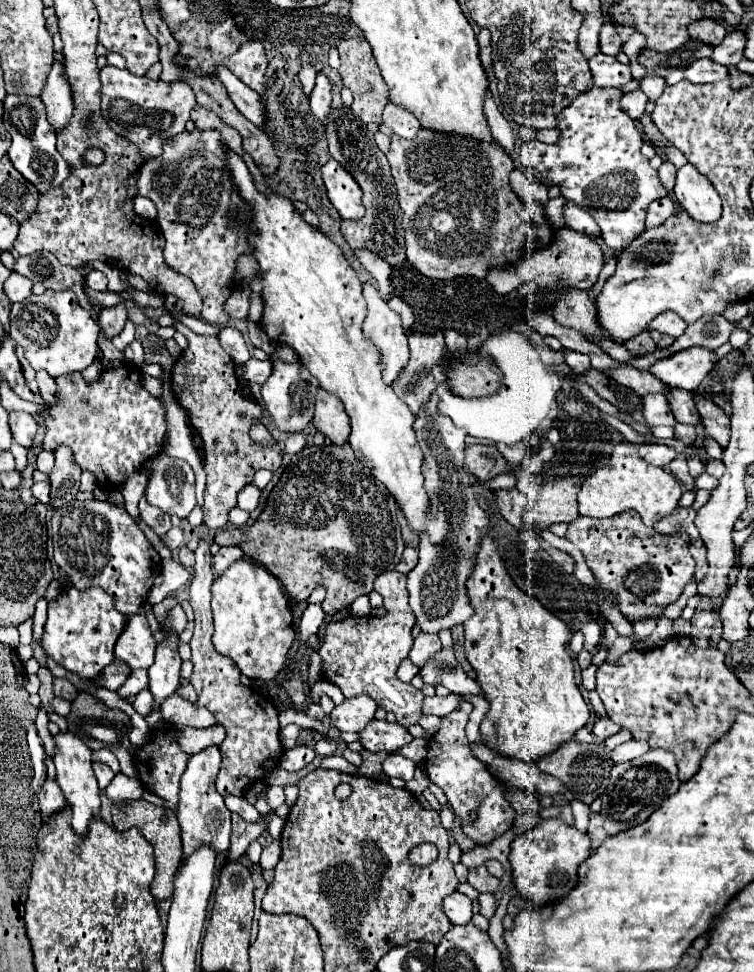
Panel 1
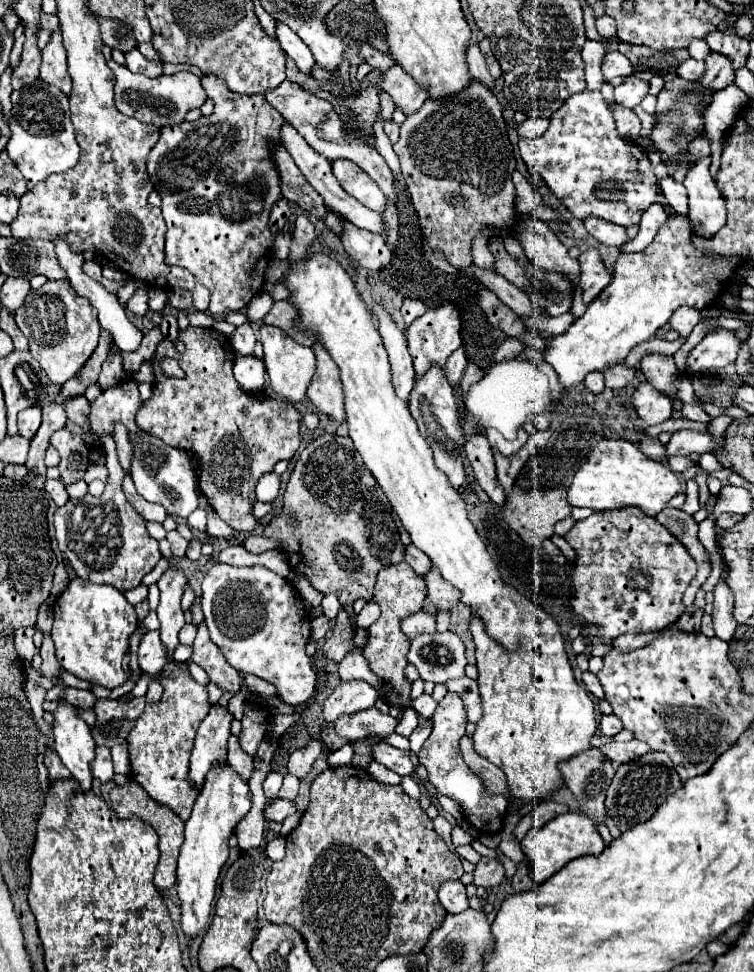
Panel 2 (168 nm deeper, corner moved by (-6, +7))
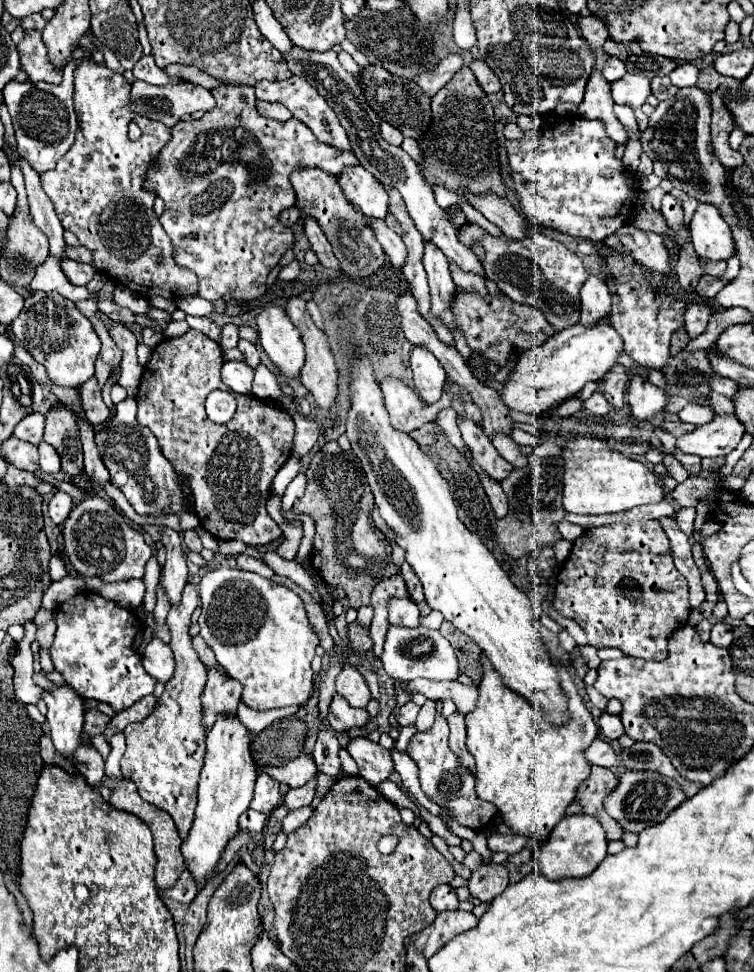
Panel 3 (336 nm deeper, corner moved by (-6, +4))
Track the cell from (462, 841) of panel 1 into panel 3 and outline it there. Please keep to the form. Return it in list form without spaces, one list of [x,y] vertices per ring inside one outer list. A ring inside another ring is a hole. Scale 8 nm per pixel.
[[[482,865],[478,867],[468,883],[472,897],[478,897],[484,903],[490,903],[508,887],[508,869],[504,865]]]

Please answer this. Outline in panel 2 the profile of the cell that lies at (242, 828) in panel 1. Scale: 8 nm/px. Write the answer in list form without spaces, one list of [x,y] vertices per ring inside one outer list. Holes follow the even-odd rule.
[[[276,800],[266,812],[264,818],[266,820],[274,820],[274,822],[282,822],[286,816],[296,812],[296,804],[292,800]]]

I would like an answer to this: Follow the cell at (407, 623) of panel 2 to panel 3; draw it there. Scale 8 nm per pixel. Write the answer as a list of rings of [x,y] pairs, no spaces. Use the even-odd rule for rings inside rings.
[[[392,599],[388,603],[390,625],[420,627],[420,611],[412,599]]]

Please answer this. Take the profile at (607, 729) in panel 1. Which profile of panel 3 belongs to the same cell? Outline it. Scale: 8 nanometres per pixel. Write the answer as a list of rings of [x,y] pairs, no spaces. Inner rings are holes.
[[[602,713],[600,719],[598,719],[598,725],[600,725],[600,731],[604,733],[604,737],[610,739],[610,741],[618,739],[620,735],[624,735],[624,727],[622,727],[622,721],[620,721],[618,715]]]

